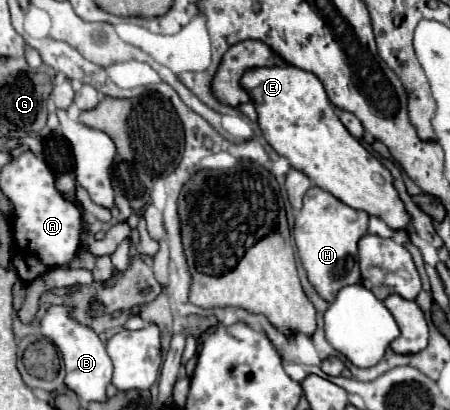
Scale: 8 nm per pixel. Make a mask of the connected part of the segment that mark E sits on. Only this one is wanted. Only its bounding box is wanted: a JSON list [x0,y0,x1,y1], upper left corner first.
[240,65,410,229]

